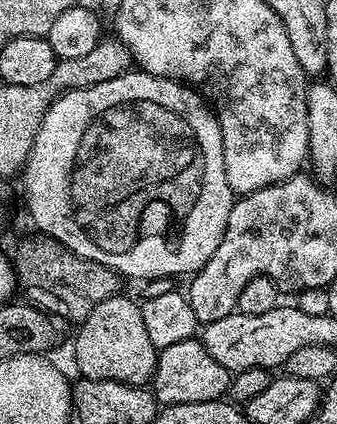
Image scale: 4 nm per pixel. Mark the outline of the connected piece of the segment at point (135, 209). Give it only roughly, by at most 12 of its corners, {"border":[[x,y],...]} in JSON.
{"border":[[128,71],[45,111],[31,221],[127,277],[194,275],[233,194],[219,120]]}

